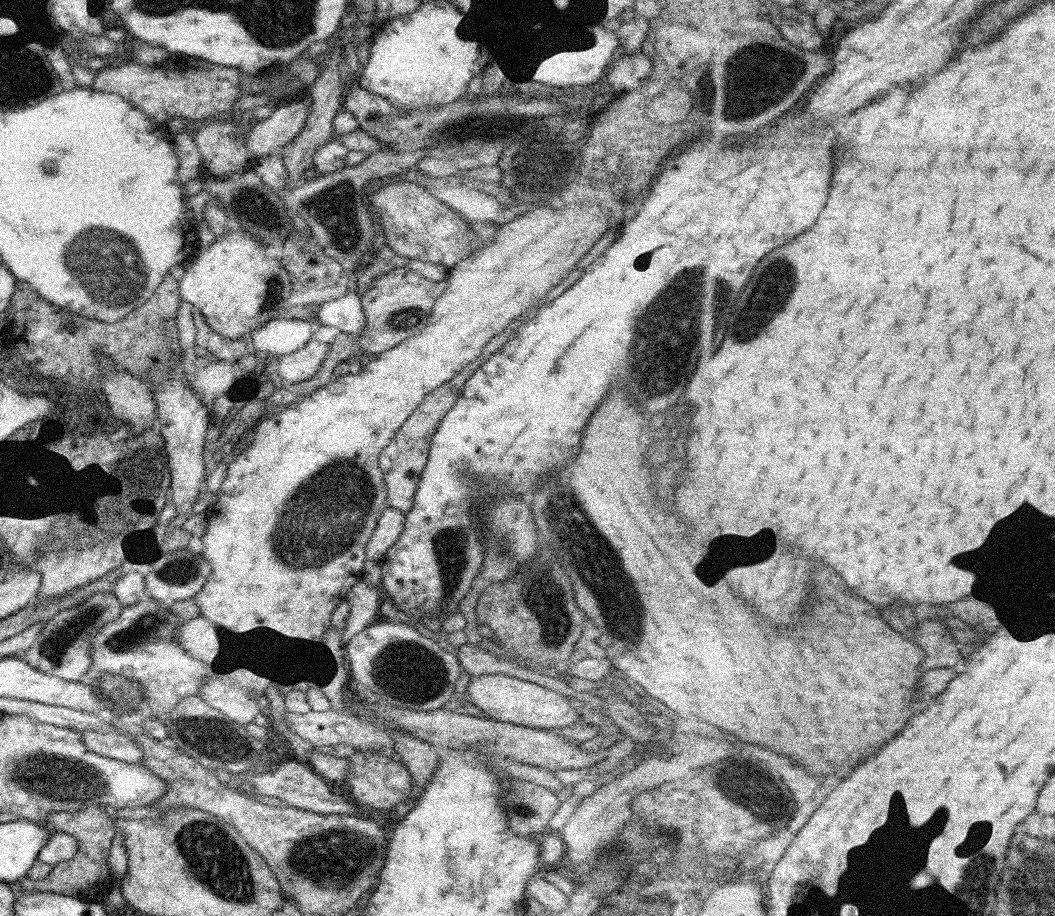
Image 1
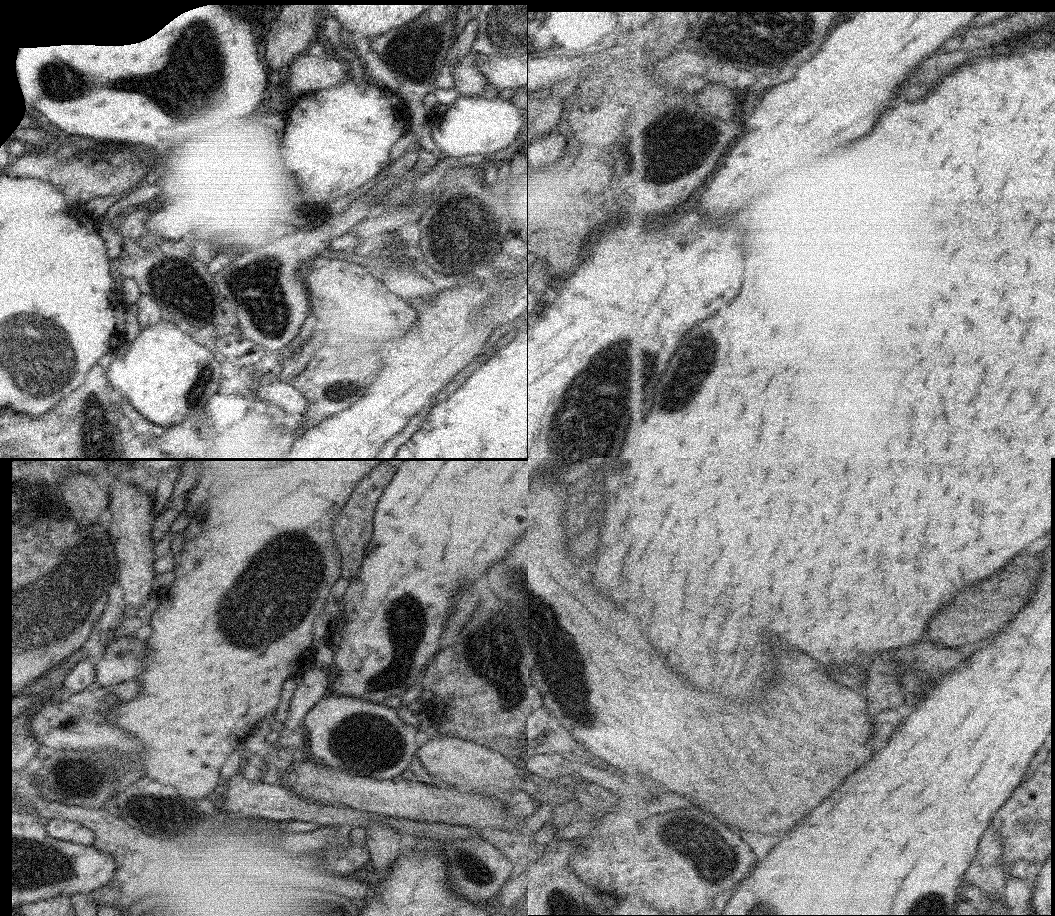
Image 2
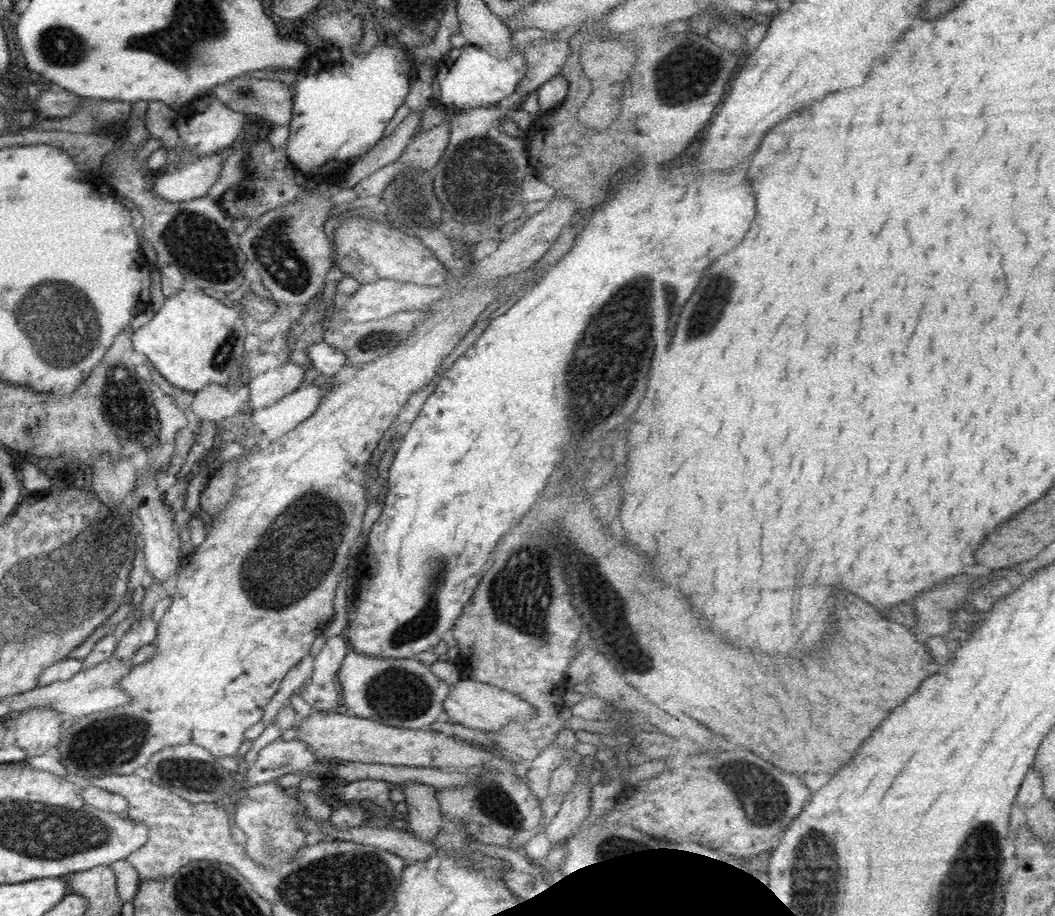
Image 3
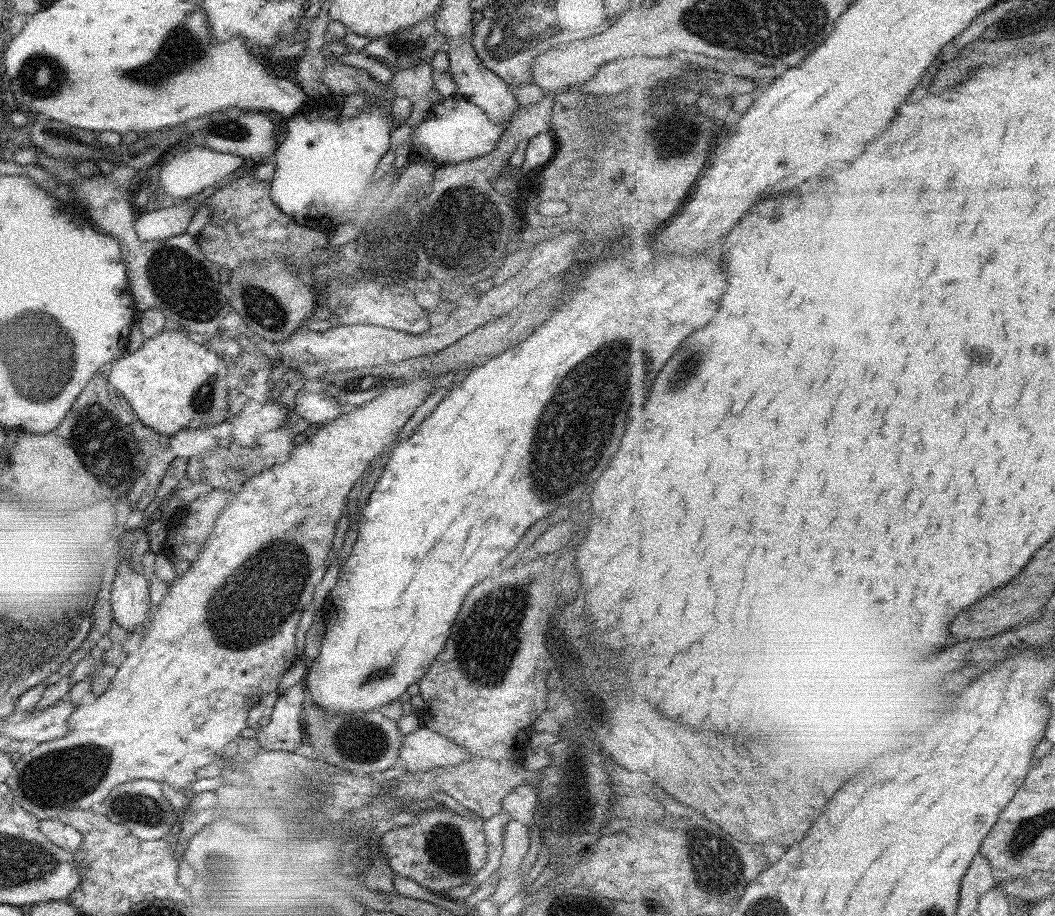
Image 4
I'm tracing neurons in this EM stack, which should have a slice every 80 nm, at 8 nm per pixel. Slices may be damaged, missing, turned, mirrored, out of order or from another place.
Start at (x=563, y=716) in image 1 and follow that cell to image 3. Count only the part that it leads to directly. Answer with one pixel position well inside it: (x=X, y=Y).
(x=477, y=706)

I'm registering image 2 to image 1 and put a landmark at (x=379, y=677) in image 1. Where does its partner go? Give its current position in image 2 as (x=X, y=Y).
(x=335, y=748)

